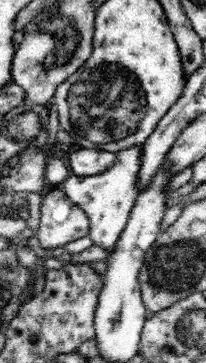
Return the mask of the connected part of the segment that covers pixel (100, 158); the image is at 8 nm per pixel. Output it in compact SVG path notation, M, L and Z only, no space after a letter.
M82 147L69 155L71 172L78 176L96 176L116 162L116 153Z

